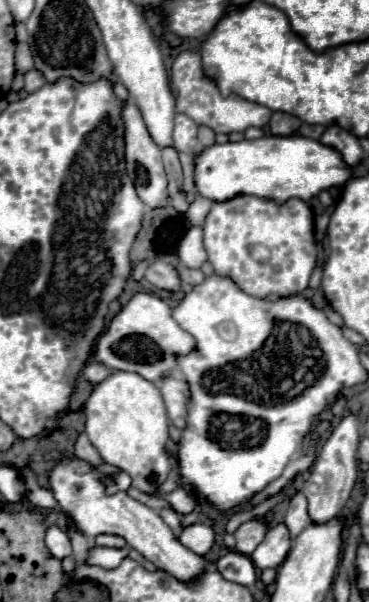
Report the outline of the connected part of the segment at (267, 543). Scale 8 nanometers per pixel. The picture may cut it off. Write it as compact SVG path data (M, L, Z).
M276 524L266 532L266 538L260 542L260 546L252 552L252 562L258 570L266 568L278 568L284 560L286 554L290 552L290 530L286 530L286 524Z

